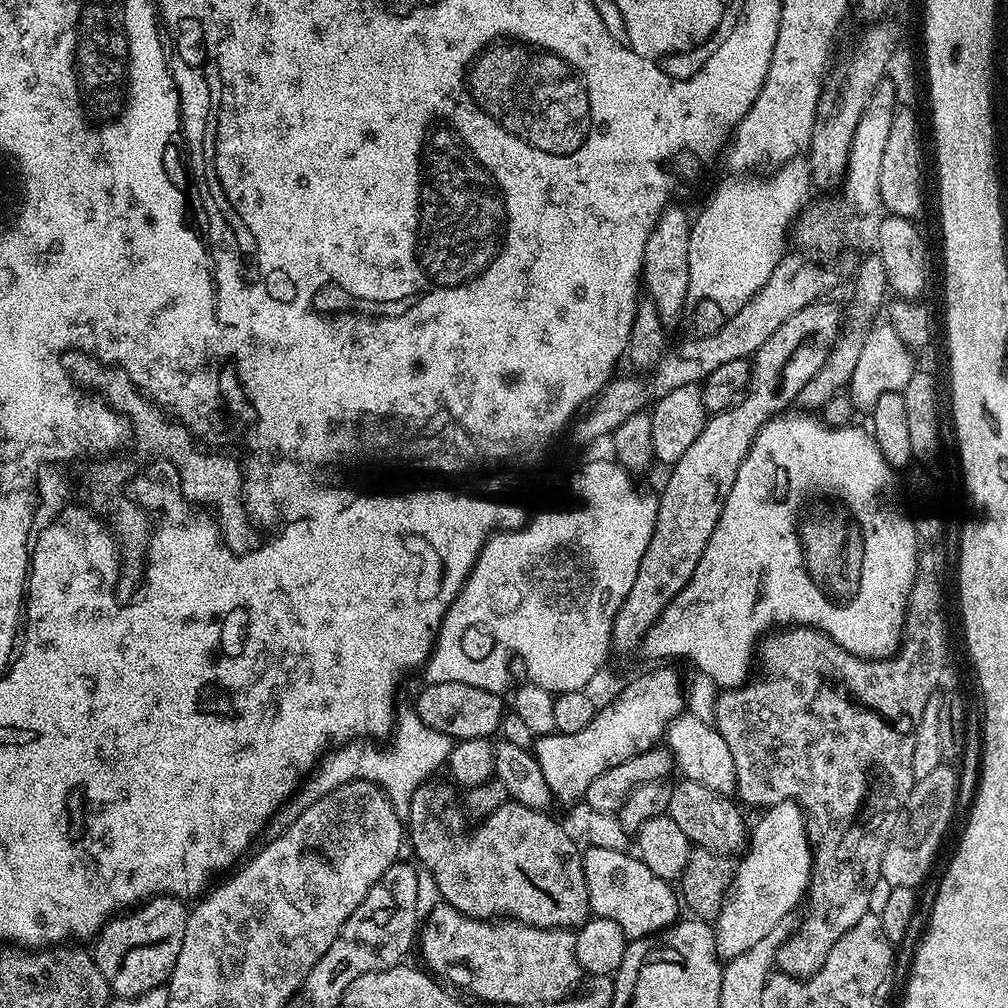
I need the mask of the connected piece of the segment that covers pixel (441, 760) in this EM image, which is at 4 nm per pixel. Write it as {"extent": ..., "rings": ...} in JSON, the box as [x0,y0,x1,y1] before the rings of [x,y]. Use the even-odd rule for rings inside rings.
{"extent":[275,706,454,826],"rings":[[[410,706],[406,710],[402,708],[397,711],[391,740],[392,744],[388,749],[377,748],[375,741],[366,738],[357,738],[331,749],[312,769],[296,795],[276,813],[275,823],[280,823],[280,826],[294,823],[308,806],[317,803],[323,796],[338,790],[344,784],[349,784],[351,780],[370,781],[379,785],[394,806],[397,816],[406,820],[414,793],[421,784],[432,778],[430,776],[439,767],[441,769],[447,763],[454,741],[451,736],[426,726]]]}

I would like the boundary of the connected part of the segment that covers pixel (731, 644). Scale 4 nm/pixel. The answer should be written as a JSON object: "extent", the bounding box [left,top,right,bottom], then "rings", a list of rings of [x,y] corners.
{"extent":[654,414,918,690],"rings":[[[779,414],[763,421],[745,460],[738,467],[734,484],[724,498],[714,532],[710,534],[710,542],[706,542],[706,550],[702,550],[702,558],[690,582],[666,606],[666,610],[654,625],[656,635],[660,638],[656,642],[657,647],[662,649],[668,658],[685,656],[686,659],[693,660],[696,663],[695,671],[712,679],[720,690],[739,688],[749,679],[748,671],[754,668],[754,653],[757,651],[758,641],[781,626],[816,628],[826,633],[835,644],[842,646],[850,654],[861,656],[863,660],[886,660],[889,656],[894,656],[896,649],[900,647],[904,621],[908,615],[908,599],[916,581],[918,537],[911,515],[905,509],[904,512],[900,509],[896,484],[892,481],[894,469],[885,462],[882,450],[865,429],[863,432],[860,428],[854,428],[855,426],[829,428],[815,415],[800,415],[804,416]]]}

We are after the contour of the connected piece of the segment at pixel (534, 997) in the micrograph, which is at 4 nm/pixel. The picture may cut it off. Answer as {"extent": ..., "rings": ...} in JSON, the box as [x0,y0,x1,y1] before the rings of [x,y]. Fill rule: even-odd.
{"extent":[418,902,582,1006],"rings":[[[443,902],[437,903],[427,913],[425,920],[428,921],[425,924],[423,921],[418,932],[418,952],[420,948],[424,955],[423,963],[449,985],[457,984],[460,988],[469,988],[480,1000],[489,1000],[492,1004],[546,1006],[550,1002],[568,999],[581,987],[579,984],[582,969],[576,957],[575,931],[566,928],[535,928],[507,918],[499,922],[477,920],[471,916],[463,916],[457,908]]]}

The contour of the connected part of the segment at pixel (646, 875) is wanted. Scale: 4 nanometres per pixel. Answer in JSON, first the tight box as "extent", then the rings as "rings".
{"extent":[582,847,682,941],"rings":[[[585,847],[582,855],[589,909],[597,916],[608,918],[610,922],[618,922],[629,941],[640,940],[643,936],[655,936],[677,923],[682,904],[673,885],[658,878],[650,866],[641,862],[639,855],[628,856],[627,851],[590,847]]]}

